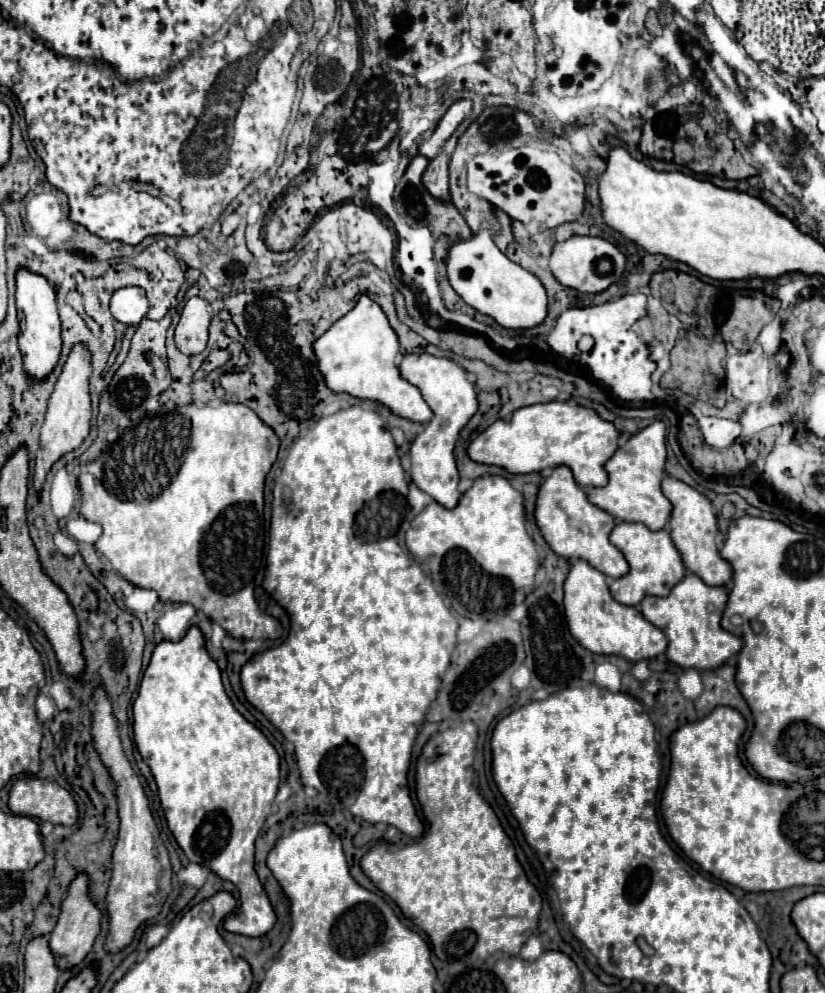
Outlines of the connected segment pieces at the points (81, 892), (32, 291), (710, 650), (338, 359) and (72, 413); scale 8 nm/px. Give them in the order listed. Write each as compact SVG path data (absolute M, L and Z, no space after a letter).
M78 875L68 889L68 895L62 903L62 913L60 913L58 923L56 923L54 931L50 933L50 941L48 941L50 951L56 959L56 967L60 971L66 971L66 969L82 963L84 957L90 953L98 933L100 933L100 911L88 897L88 877Z
M20 269L16 275L16 307L18 307L18 319L20 319L20 335L18 345L22 351L22 363L26 375L30 375L36 381L46 379L62 351L62 337L60 337L60 317L56 309L56 291L50 287L50 283L28 269Z
M688 573L680 583L676 583L668 597L648 595L640 603L642 615L662 629L668 637L666 657L680 667L694 669L716 669L736 655L744 641L720 627L722 611L728 603L728 593L724 587L710 587L698 575Z
M362 295L356 307L340 321L336 321L314 343L314 353L318 357L318 365L326 379L326 385L334 393L348 393L358 399L380 401L392 413L418 423L428 423L434 417L420 389L400 375L400 369L396 365L396 355L400 353L398 337L390 327L382 307L368 295Z
M78 343L74 345L62 375L54 387L54 393L48 401L48 411L46 411L46 419L42 425L42 435L40 435L40 449L36 453L36 469L34 469L34 489L36 493L42 491L46 473L50 471L50 467L66 453L74 451L76 447L80 447L80 443L86 439L88 431L90 431L90 393L88 393L88 379L92 373L92 363L90 363L90 353L88 349Z

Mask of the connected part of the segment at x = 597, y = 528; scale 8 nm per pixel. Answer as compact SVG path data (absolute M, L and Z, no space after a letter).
M566 465L556 467L554 473L546 477L546 481L540 485L536 501L536 523L548 545L560 557L586 559L594 569L602 571L612 579L618 579L630 571L622 551L614 547L608 539L610 531L616 527L616 519L588 501L586 491L576 483L570 467Z

